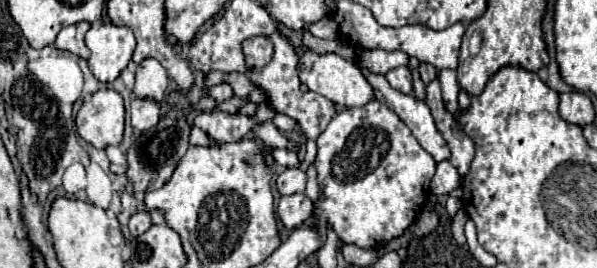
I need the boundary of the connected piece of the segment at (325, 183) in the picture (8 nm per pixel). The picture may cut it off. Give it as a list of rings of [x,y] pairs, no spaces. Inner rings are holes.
[[[376,99],[366,103],[366,107],[344,109],[330,121],[316,143],[318,155],[314,165],[318,171],[320,197],[314,201],[312,225],[316,229],[330,225],[342,243],[354,243],[364,249],[400,237],[426,203],[436,161],[420,147],[412,131],[398,119],[398,115]]]

